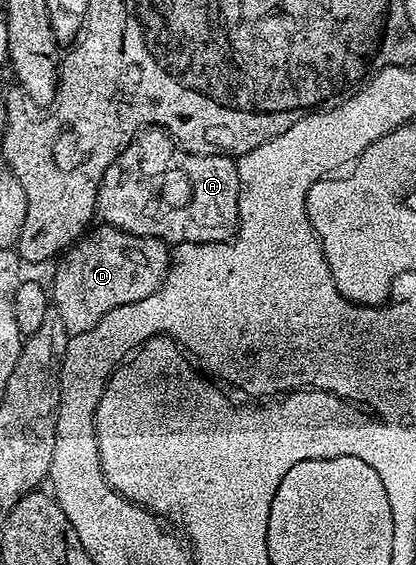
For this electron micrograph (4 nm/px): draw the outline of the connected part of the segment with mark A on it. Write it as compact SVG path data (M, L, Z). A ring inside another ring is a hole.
M148 127L138 133L135 134L135 138L127 144L125 147L125 151L122 153L118 159L115 160L113 171L105 174L103 177L103 184L99 190L99 204L97 206L97 213L100 218L108 225L114 225L117 229L127 229L129 225L130 232L136 233L139 237L156 237L157 239L161 239L162 241L166 241L168 243L174 243L175 245L180 245L181 243L185 243L188 241L189 243L213 243L214 241L229 241L232 237L235 236L235 230L239 228L239 166L236 164L232 158L221 154L221 153L190 153L188 149L183 148L182 145L178 144L174 137L171 136L170 133L158 128L158 127Z

